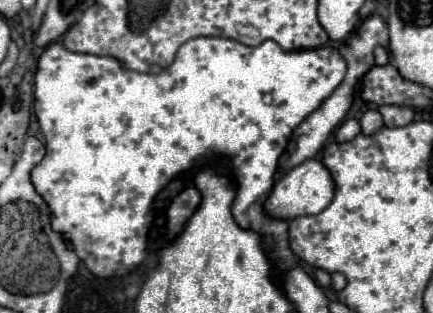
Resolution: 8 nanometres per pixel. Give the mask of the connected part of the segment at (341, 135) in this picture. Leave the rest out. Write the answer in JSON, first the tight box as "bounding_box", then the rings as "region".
{"bounding_box":[335,119,361,143],"region":[[[349,119],[349,121],[343,121],[339,125],[339,129],[335,131],[335,141],[337,143],[347,143],[351,139],[355,139],[355,135],[361,133],[361,127],[359,127],[359,121],[355,119]]]}

